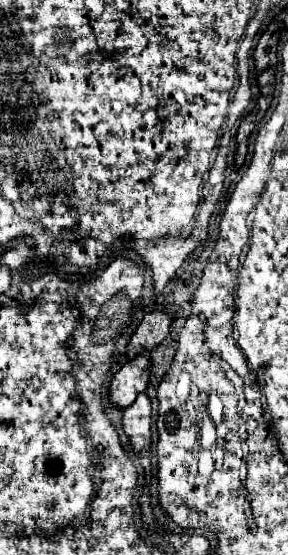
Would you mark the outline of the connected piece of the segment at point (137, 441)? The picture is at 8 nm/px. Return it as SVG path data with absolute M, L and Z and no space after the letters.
M141 393L133 405L123 411L123 429L129 435L133 449L141 455L145 473L149 473L149 451L151 451L151 403Z

